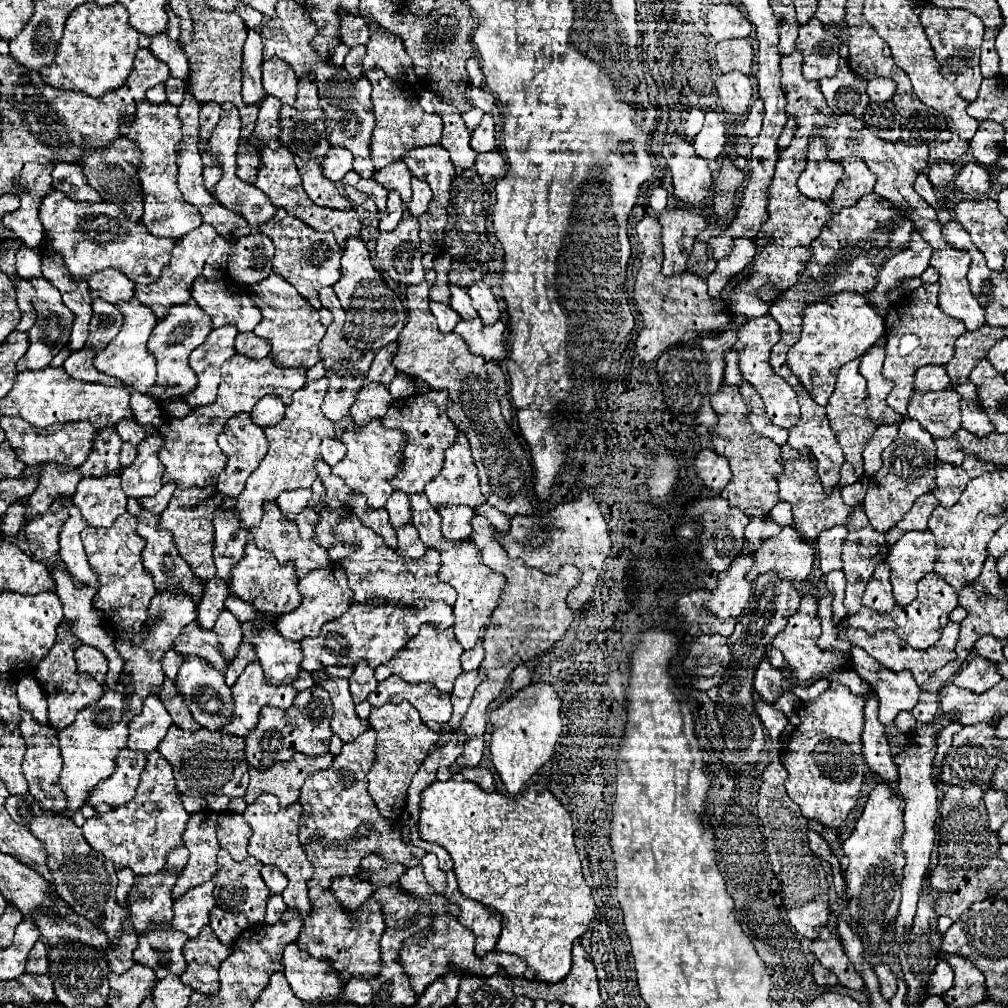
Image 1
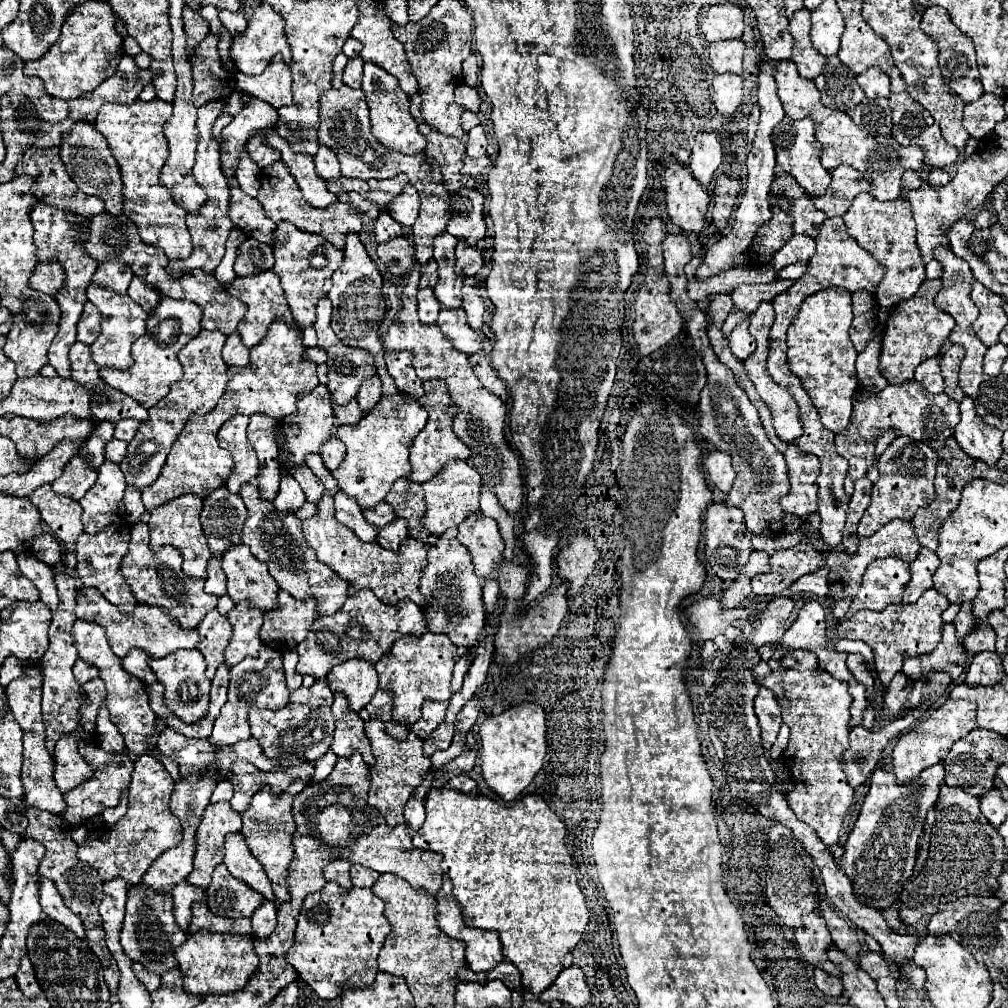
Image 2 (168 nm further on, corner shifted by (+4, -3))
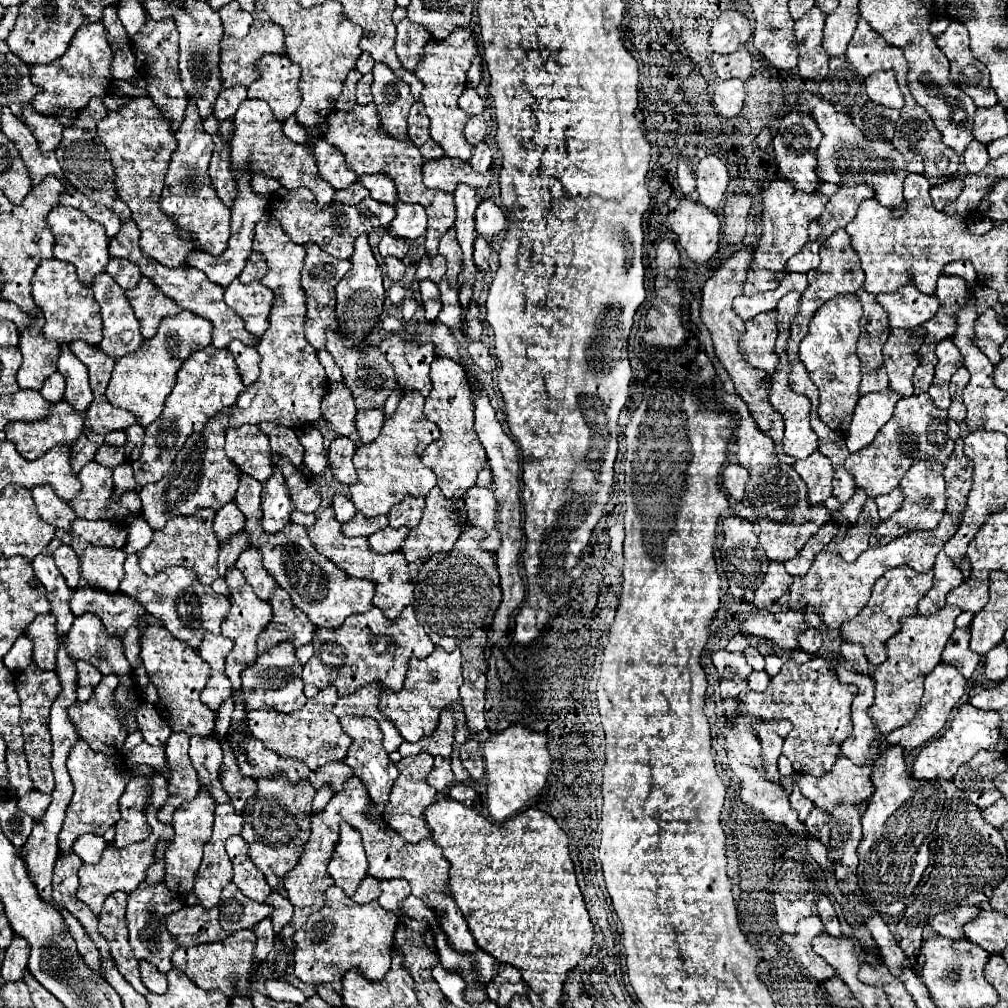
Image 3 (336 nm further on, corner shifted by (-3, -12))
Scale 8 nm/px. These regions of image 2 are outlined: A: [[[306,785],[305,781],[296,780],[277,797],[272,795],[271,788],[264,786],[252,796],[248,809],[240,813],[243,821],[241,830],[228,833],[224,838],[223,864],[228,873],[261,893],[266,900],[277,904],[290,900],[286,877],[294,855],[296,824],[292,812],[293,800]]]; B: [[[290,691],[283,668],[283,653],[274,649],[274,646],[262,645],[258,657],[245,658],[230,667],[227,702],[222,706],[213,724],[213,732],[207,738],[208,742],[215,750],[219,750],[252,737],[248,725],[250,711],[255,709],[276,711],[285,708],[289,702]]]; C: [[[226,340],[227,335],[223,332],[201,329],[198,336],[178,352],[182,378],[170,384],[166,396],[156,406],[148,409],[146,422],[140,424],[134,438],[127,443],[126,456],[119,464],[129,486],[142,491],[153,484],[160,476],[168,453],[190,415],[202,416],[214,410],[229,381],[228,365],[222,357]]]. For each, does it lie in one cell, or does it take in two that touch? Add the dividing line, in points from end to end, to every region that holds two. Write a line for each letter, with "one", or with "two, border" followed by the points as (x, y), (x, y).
A: two, border (239, 830), (243, 835), (247, 848), (263, 867), (265, 876), (271, 884), (275, 900)
B: one
C: one

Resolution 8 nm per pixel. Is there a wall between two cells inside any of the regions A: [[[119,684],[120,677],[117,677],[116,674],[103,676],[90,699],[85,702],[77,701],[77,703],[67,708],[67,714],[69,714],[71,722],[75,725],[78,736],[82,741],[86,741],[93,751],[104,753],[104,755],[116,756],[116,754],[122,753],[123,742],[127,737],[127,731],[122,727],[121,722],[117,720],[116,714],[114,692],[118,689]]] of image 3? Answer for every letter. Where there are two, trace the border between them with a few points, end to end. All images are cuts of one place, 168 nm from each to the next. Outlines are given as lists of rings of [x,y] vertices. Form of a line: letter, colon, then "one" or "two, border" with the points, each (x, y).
A: one

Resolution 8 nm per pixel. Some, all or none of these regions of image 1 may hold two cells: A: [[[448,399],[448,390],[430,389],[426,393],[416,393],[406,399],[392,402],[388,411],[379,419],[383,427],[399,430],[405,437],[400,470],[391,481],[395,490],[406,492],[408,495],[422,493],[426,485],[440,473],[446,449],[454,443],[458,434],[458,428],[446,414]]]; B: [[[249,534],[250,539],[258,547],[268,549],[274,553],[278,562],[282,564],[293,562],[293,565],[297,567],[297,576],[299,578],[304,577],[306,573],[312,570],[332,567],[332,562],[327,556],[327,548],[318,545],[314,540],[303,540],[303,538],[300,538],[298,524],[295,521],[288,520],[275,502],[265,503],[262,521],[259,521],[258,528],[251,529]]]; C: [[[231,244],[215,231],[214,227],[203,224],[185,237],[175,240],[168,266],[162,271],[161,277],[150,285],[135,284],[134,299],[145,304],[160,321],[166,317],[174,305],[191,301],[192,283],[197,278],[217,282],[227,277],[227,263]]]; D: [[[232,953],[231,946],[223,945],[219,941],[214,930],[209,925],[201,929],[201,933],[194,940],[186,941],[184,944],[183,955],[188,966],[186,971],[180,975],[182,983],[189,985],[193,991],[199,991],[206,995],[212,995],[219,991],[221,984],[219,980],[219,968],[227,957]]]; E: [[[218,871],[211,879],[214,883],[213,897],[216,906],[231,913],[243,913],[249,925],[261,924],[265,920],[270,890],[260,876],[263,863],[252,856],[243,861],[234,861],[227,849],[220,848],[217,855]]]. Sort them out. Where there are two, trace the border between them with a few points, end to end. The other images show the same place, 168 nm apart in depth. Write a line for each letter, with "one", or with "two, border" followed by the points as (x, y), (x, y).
A: one
B: one
C: one
D: one
E: one

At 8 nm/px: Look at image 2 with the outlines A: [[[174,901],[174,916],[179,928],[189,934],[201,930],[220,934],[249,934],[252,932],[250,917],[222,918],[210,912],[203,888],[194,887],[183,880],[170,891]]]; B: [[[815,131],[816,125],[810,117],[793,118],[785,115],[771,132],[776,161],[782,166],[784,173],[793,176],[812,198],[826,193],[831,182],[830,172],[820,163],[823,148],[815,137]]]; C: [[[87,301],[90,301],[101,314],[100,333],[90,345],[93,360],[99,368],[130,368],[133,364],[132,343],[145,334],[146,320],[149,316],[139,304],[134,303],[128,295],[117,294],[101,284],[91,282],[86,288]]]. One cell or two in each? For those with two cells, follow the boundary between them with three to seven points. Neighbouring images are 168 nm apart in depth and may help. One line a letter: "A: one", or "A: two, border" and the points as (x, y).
A: two, border (206, 903), (196, 900), (191, 905), (191, 916), (186, 931)
B: one
C: one

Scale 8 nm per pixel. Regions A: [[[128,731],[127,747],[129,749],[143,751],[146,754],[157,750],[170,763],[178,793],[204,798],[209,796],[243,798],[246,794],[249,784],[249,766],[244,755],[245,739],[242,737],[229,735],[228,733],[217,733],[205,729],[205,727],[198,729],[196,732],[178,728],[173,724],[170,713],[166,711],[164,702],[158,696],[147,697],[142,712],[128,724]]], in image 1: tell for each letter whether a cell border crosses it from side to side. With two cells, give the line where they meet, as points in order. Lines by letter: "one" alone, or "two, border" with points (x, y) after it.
A: two, border (172, 723), (157, 744), (157, 749)

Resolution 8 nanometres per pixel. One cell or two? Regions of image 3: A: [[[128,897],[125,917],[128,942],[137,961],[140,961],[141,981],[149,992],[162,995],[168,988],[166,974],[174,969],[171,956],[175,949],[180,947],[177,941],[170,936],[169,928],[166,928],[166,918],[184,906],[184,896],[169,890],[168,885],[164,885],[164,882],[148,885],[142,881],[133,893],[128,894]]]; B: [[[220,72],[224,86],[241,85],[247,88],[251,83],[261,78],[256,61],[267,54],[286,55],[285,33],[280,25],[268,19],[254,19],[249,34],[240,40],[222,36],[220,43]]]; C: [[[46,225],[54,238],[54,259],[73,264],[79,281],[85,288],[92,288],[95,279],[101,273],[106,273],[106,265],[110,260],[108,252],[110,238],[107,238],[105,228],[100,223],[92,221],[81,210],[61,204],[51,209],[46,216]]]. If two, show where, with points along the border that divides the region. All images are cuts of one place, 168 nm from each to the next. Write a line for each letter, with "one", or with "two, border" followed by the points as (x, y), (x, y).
A: two, border (140, 961), (145, 960), (153, 964), (165, 974)
B: one
C: one

